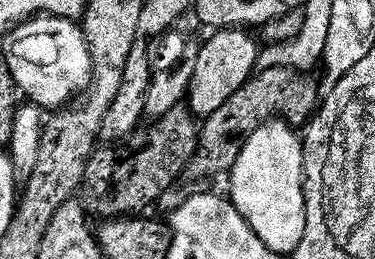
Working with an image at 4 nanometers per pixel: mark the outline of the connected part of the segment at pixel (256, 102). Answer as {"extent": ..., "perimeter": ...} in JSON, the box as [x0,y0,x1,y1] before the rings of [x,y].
{"extent":[190,66,318,176],"perimeter":[[[275,66],[265,67],[263,70],[257,71],[242,86],[242,90],[236,91],[231,98],[226,98],[225,104],[218,110],[214,110],[214,114],[210,114],[199,125],[200,141],[196,147],[190,163],[190,172],[196,176],[220,176],[231,173],[232,166],[240,153],[242,141],[249,136],[255,128],[259,128],[261,124],[267,124],[273,117],[279,118],[293,126],[300,126],[305,123],[304,119],[308,114],[315,111],[318,96],[316,100],[316,84],[311,80],[311,75],[301,74],[299,71],[290,68],[277,68]]]}

